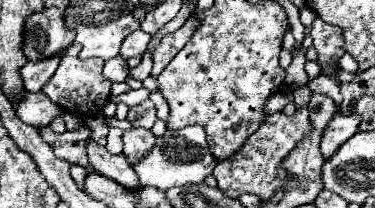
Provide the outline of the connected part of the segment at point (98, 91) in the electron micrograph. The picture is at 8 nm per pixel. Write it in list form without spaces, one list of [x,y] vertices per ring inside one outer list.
[[[72,44],[64,52],[54,76],[42,88],[42,94],[46,94],[54,104],[58,104],[60,108],[76,116],[88,116],[88,114],[102,112],[102,106],[106,104],[110,96],[110,82],[102,76],[102,66],[104,66],[104,60],[98,60],[98,58],[82,60],[78,56],[78,44]]]

